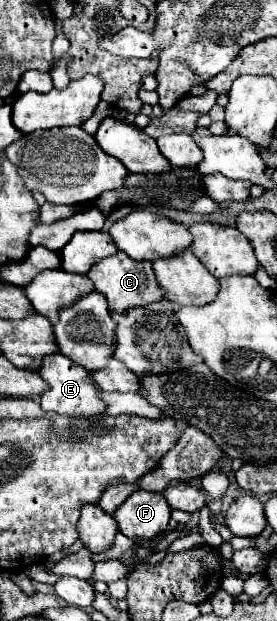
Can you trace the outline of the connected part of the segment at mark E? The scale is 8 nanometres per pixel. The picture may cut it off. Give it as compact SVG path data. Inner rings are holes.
M54 353L54 355L44 357L44 365L42 365L42 369L38 373L50 385L50 389L42 395L42 409L44 411L54 411L58 415L68 415L68 417L104 415L106 403L102 401L102 393L94 385L90 373L86 369L82 369L80 365L72 363L62 353Z

